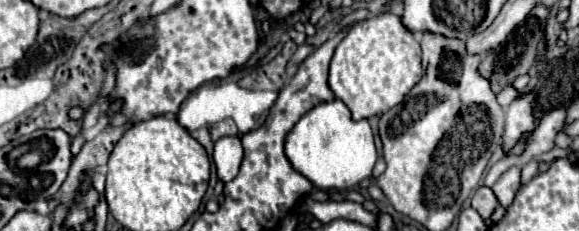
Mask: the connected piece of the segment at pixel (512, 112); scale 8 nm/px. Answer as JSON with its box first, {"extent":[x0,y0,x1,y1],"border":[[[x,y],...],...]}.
{"extent":[502,91,534,155],"border":[[[534,91],[518,95],[510,107],[506,109],[506,125],[504,125],[504,135],[502,135],[502,151],[508,155],[520,137],[528,131],[534,129]]]}

